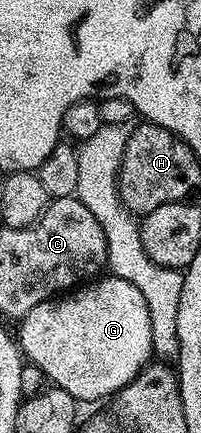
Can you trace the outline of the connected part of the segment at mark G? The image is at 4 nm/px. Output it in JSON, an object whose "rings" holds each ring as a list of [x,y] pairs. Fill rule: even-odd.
{"rings":[[[103,275],[74,291],[68,291],[49,301],[37,303],[29,315],[18,322],[17,342],[26,360],[31,361],[48,377],[50,384],[64,389],[76,402],[95,401],[109,393],[118,394],[152,360],[149,307],[141,299],[141,291],[125,279]]]}

